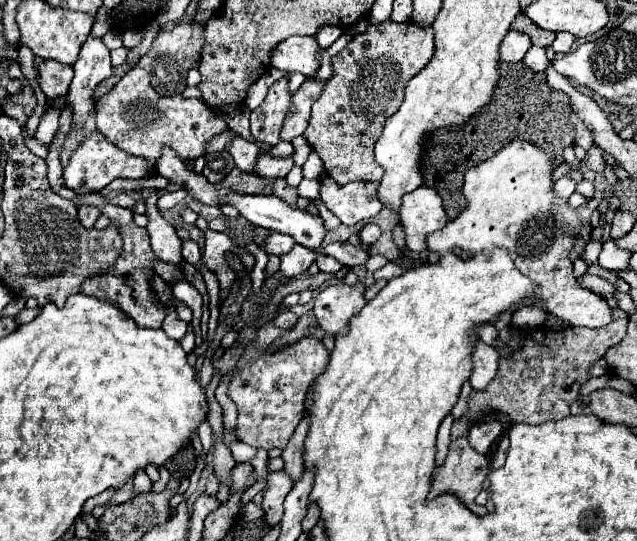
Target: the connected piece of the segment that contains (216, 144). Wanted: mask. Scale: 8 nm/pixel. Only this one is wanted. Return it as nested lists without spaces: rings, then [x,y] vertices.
[[[228,130],[224,133],[221,132],[221,134],[213,136],[213,138],[205,144],[205,154],[209,154],[209,152],[221,152],[221,150],[224,150],[225,146],[237,136],[239,135],[232,130]]]

